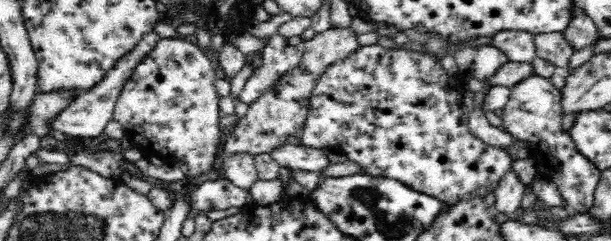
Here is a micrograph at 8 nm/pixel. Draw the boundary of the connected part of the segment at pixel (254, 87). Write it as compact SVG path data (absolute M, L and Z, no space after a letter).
M273 34L263 47L263 68L246 81L243 91L237 98L244 101L245 105L249 105L257 96L265 93L279 76L287 71L293 71L293 67L301 63L302 55L306 51L305 43L301 34L295 37Z

